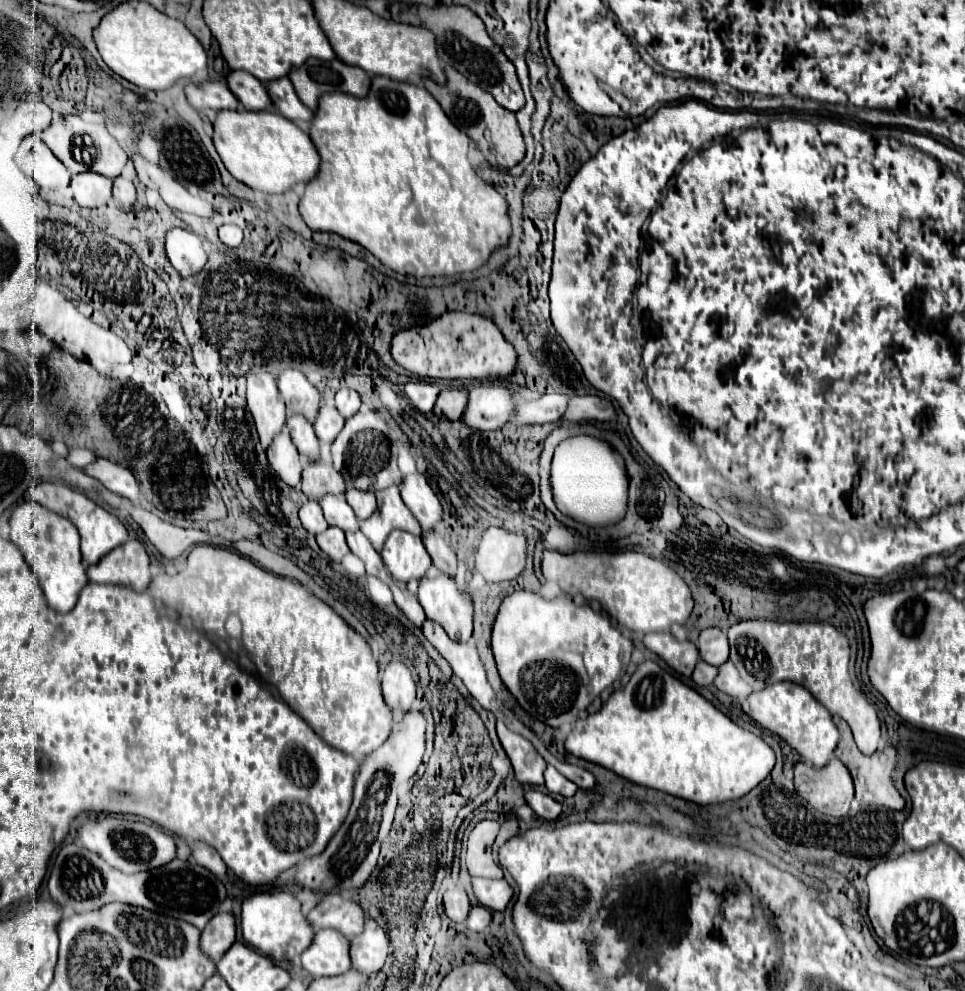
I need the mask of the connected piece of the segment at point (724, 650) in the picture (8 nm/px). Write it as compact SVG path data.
M711 627L711 629L703 629L699 635L699 653L701 659L707 661L709 665L723 665L729 659L729 641L725 631Z

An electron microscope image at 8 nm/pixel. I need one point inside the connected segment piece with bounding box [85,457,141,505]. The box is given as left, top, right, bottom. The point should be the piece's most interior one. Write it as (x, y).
(119, 479)

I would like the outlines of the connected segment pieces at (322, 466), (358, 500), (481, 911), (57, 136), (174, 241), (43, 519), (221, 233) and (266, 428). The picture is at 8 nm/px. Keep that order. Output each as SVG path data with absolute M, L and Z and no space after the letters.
M319 459L319 461L307 461L303 467L303 483L301 489L307 497L319 499L325 493L343 493L345 491L345 481L343 475L333 469L331 461Z
M349 485L345 491L345 499L353 507L357 519L367 519L377 509L373 491L361 491L361 489L355 489Z
M483 905L471 907L469 917L465 921L465 925L467 925L469 931L483 931L489 923L491 923L491 911L489 909L485 909Z
M69 115L61 121L53 121L45 131L43 131L43 143L53 151L53 155L69 169L69 173L85 173L85 171L95 171L101 173L109 179L115 179L121 169L127 163L125 151L119 147L119 143L109 135L105 125L99 123L85 123L77 115Z
M171 229L165 235L165 251L171 265L181 275L195 275L207 261L201 241L195 233L187 229Z
M33 501L19 505L11 513L9 525L11 525L11 541L23 551L25 561L33 569L37 581L41 583L47 603L59 613L71 611L77 603L81 589L87 585L85 567L81 565L79 533L75 529L75 525L69 519L65 519Z
M218 230L218 236L221 242L231 248L235 248L240 245L241 232L238 230Z
M265 371L247 375L247 409L255 419L261 445L267 449L285 425L285 405L279 397L273 375Z

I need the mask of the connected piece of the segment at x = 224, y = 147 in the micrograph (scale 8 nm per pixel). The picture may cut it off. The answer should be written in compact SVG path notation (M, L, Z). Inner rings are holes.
M219 111L213 127L213 143L227 171L251 189L283 195L297 183L315 179L319 173L321 157L311 137L275 111Z

